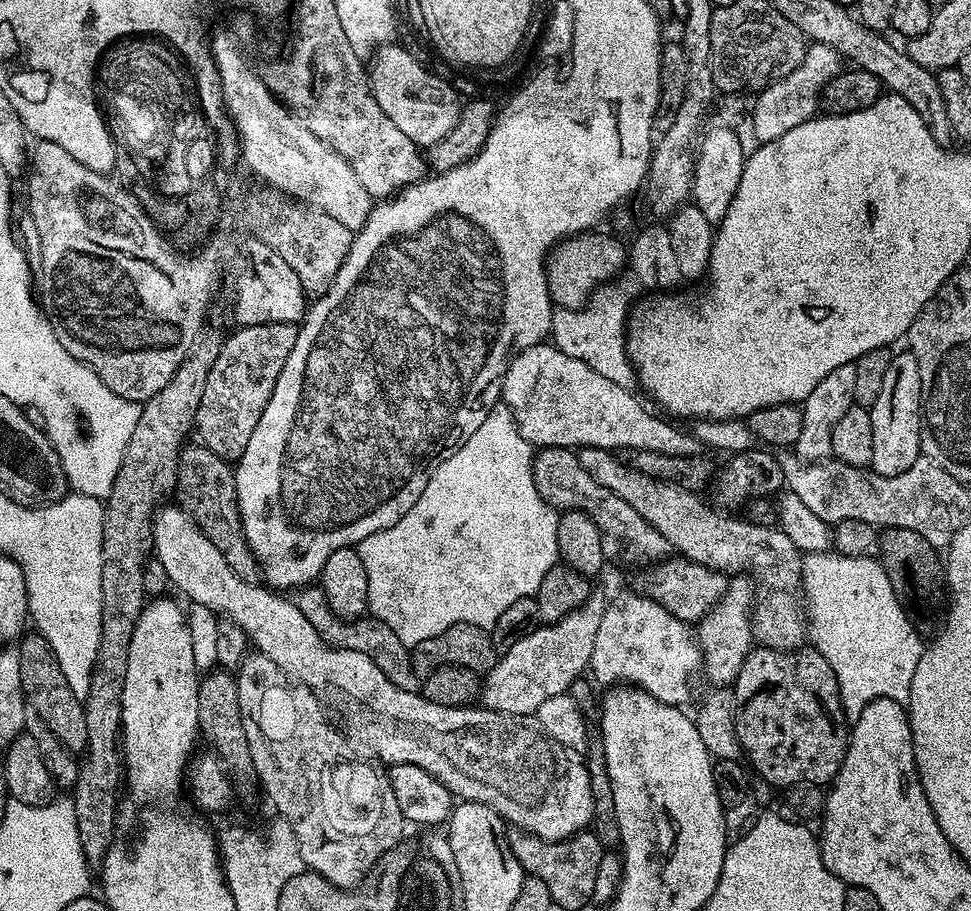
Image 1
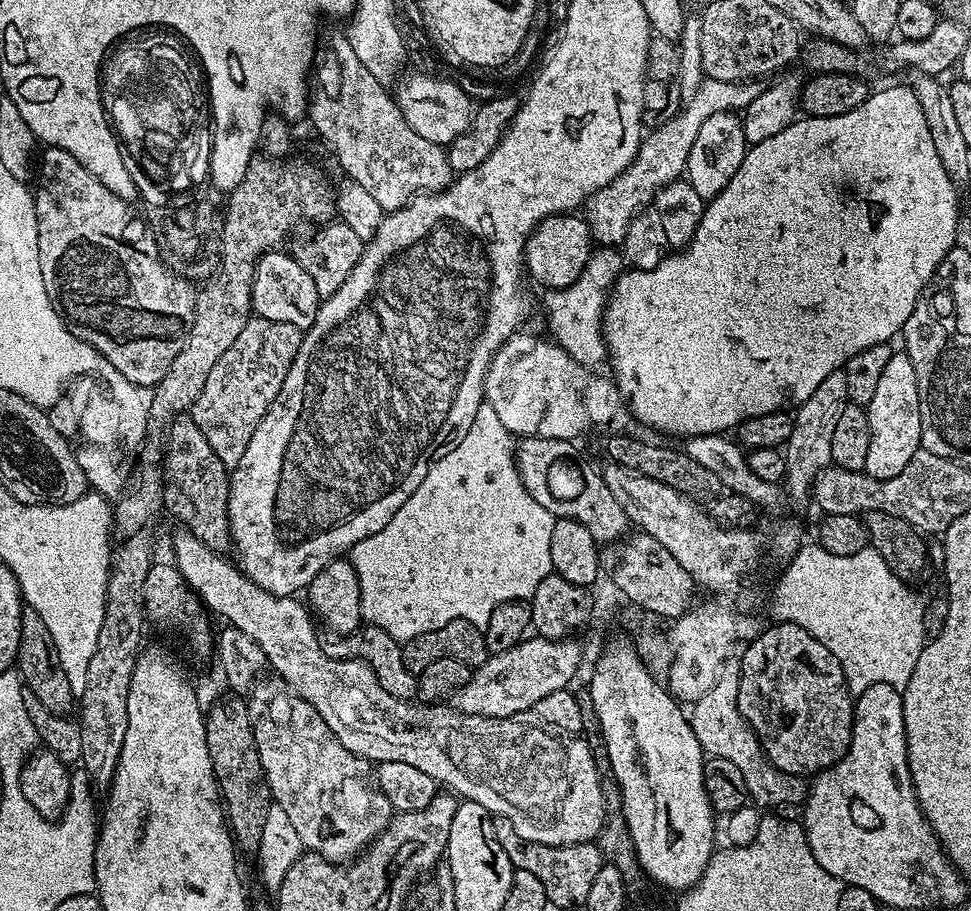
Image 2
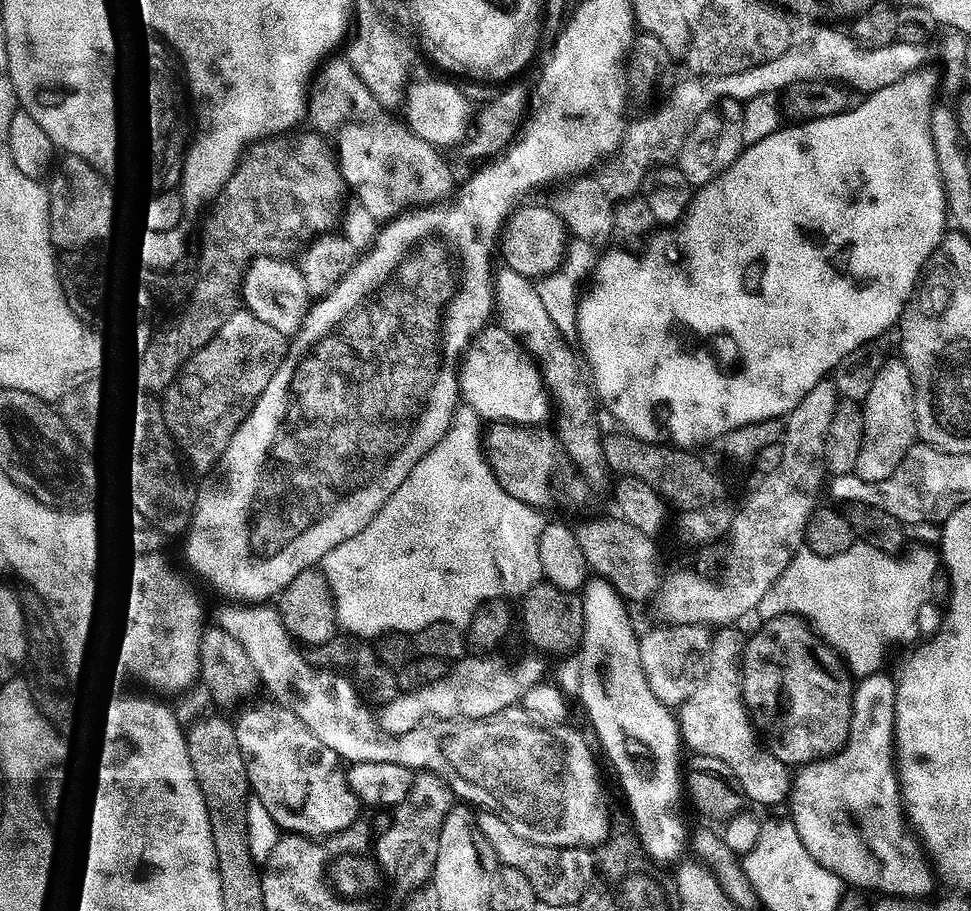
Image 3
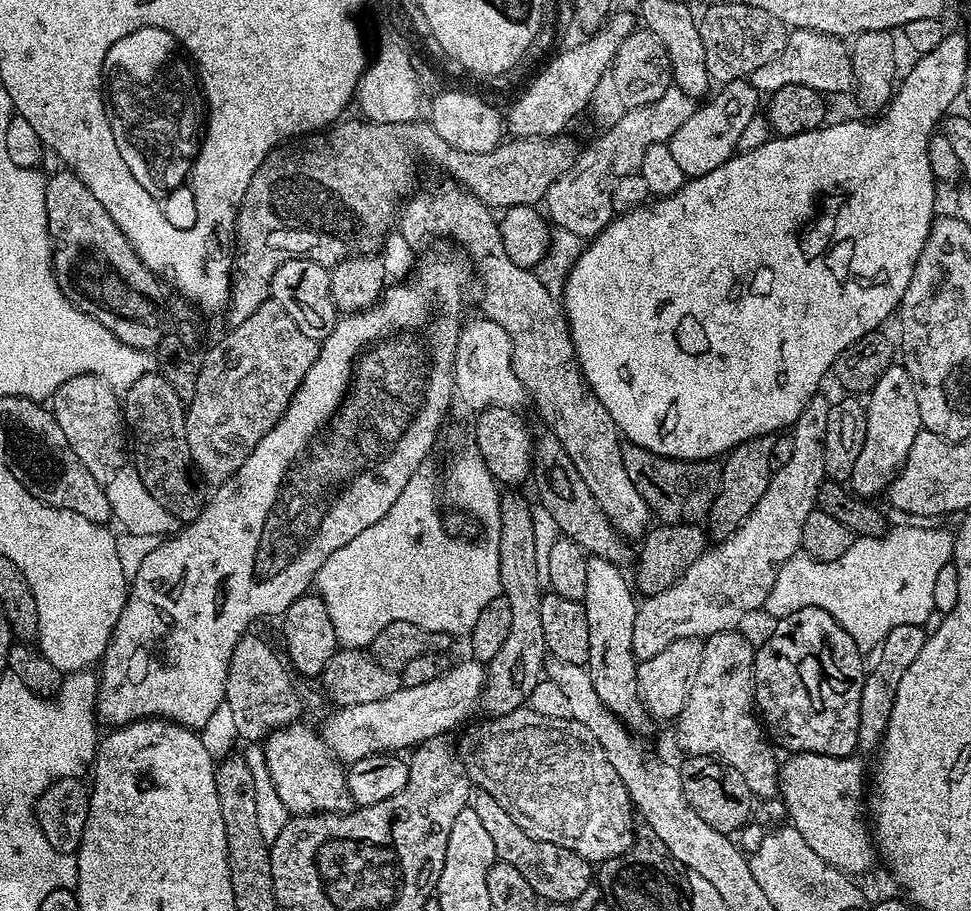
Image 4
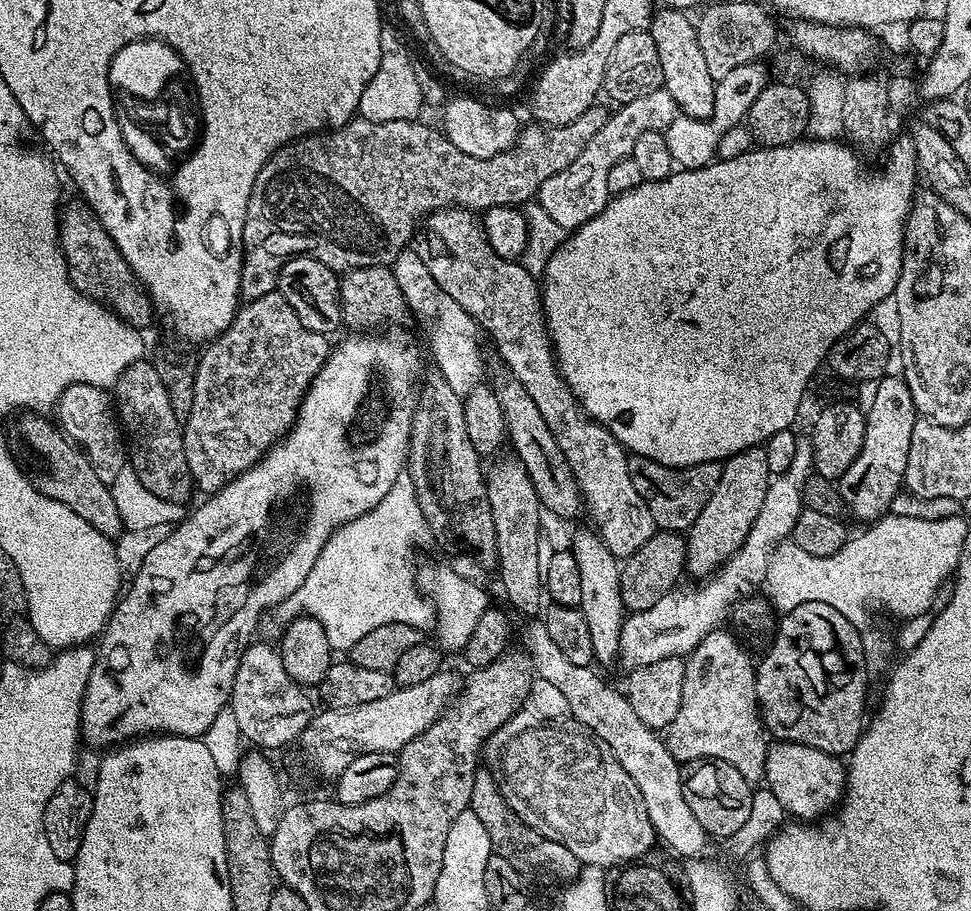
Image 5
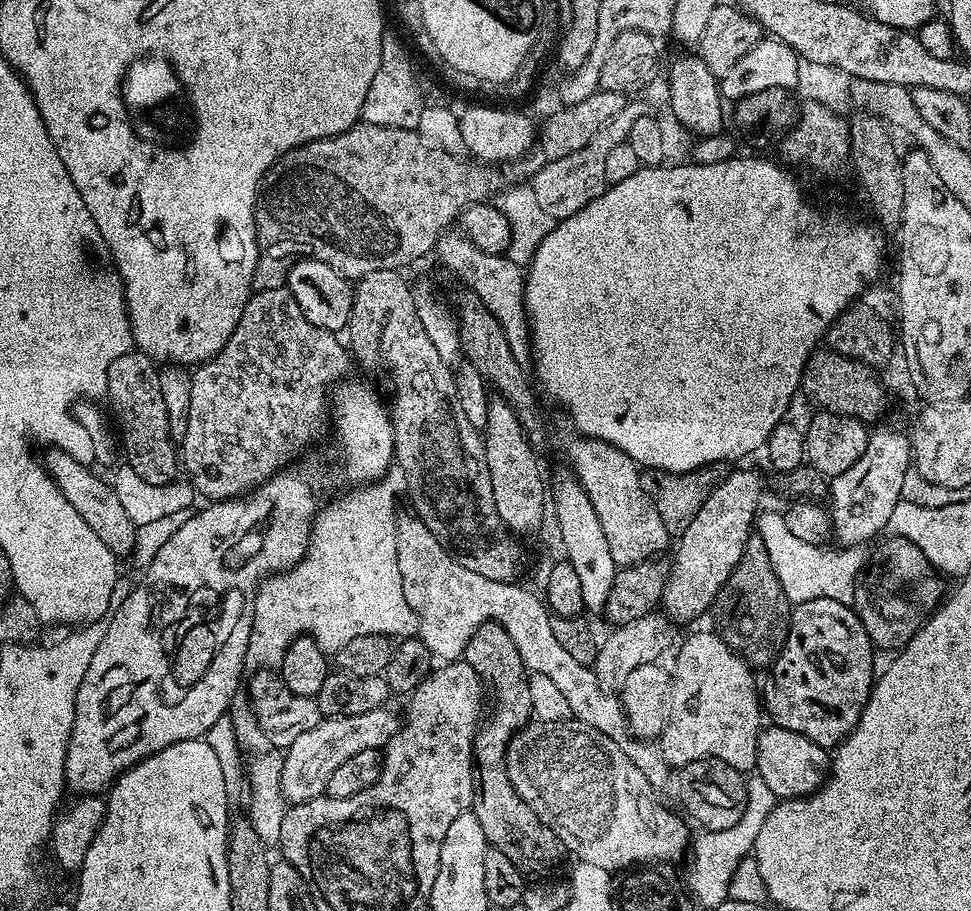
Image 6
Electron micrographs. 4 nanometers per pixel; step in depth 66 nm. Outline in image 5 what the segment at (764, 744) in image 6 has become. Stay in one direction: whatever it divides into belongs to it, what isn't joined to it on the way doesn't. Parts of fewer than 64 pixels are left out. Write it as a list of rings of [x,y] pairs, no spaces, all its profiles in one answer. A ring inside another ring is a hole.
[[[781,740],[768,749],[763,783],[772,791],[774,798],[778,798],[789,817],[800,822],[816,822],[827,817],[839,805],[846,783],[846,764],[841,757],[814,750],[814,746]]]

